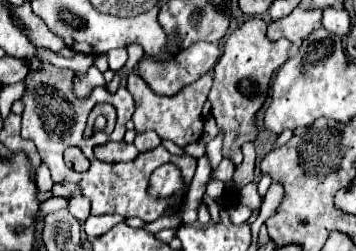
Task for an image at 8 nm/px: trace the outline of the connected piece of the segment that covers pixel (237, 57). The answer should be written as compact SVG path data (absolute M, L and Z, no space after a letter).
M261 17L247 19L241 27L237 27L223 47L223 55L213 67L213 87L209 93L209 101L213 105L213 117L217 125L225 131L225 155L235 165L241 163L241 143L255 141L255 113L267 99L267 89L271 75L287 61L287 51L291 43L287 39L269 41L265 35L267 23Z

